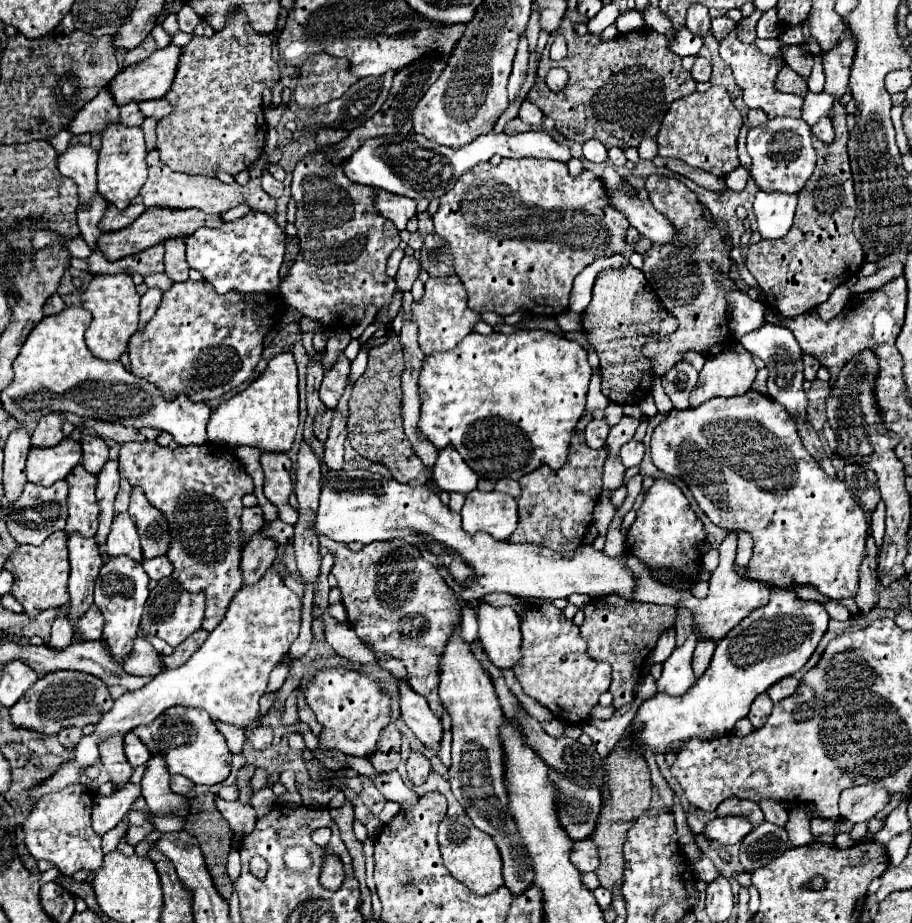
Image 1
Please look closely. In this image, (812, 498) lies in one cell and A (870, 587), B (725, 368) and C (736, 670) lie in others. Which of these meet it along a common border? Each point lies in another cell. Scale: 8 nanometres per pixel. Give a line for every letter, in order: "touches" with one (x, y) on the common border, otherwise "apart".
A: touches (859, 566)
B: touches (721, 396)
C: touches (782, 587)

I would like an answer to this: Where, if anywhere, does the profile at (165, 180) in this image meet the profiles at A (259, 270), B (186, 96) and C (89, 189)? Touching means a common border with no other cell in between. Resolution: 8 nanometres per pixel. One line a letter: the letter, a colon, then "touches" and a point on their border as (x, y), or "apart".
A: touches (262, 211)
B: touches (179, 171)
C: apart

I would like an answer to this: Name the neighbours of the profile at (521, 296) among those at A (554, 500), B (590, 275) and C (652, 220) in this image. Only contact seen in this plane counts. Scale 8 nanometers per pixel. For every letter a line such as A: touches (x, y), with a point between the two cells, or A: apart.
A: apart
B: touches (583, 269)
C: touches (618, 208)

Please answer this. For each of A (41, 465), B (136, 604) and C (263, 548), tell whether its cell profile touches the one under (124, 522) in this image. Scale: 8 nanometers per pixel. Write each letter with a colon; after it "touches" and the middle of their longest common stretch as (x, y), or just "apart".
A: apart
B: touches (125, 555)
C: apart

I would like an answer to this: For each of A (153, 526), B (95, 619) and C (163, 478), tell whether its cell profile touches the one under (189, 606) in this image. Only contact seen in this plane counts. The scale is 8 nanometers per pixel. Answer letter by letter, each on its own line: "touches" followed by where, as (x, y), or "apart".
A: apart
B: apart
C: touches (193, 592)

